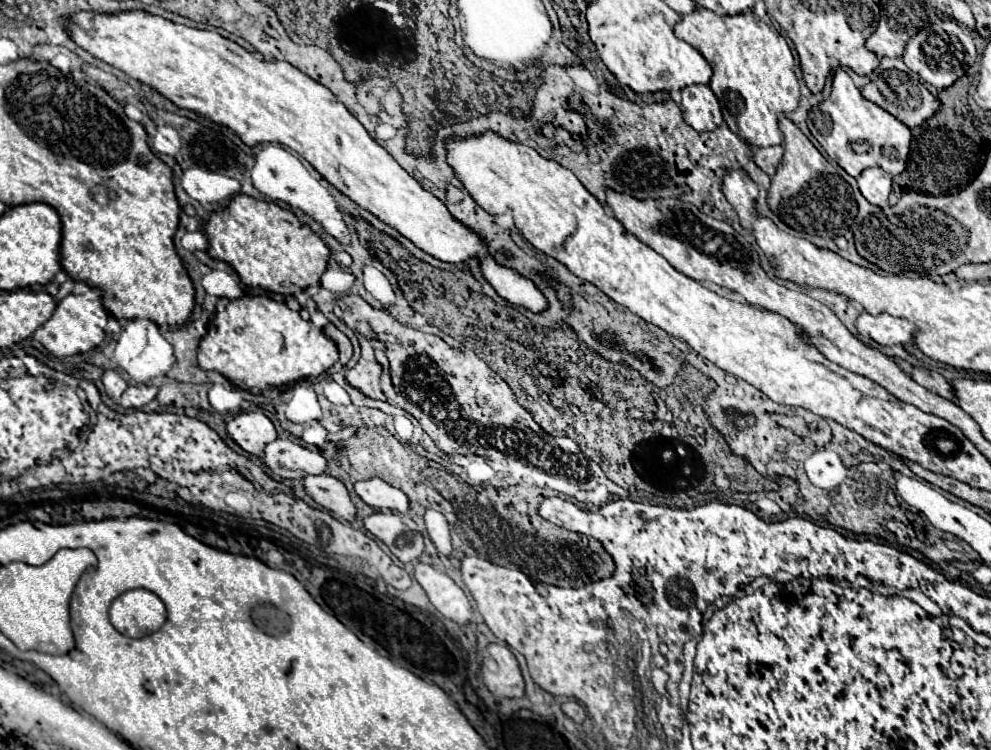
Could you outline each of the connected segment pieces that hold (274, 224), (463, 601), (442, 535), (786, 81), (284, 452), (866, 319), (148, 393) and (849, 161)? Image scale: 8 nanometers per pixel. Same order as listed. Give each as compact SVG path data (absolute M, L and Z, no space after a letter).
M235 195L225 209L215 211L205 221L203 229L209 241L207 253L213 259L229 263L237 271L243 285L261 287L265 291L279 293L279 295L293 295L295 289L307 289L311 285L319 285L319 279L325 273L327 261L331 255L327 245L307 225L303 225L291 211L281 209L277 203L253 199L249 195Z
M417 563L413 567L413 577L425 589L429 601L443 617L459 625L469 621L471 605L467 601L467 595L455 585L455 581L447 573L437 571L435 567L425 563Z
M425 511L425 525L427 525L427 533L433 541L433 545L437 547L439 553L449 555L451 553L451 535L449 535L449 523L447 519L439 513L439 511Z
M695 7L695 11L681 17L673 31L709 61L713 69L709 87L721 103L729 129L755 147L779 145L783 133L777 121L781 113L797 109L799 83L793 73L791 49L771 19L767 15L761 19L755 13L717 15L705 7Z
M275 439L265 447L265 465L283 479L303 479L307 475L321 475L327 461L321 453L309 451L287 439Z
M861 313L857 319L857 329L861 335L871 337L879 345L895 345L895 343L905 345L917 333L917 327L911 321L887 313L881 313L877 317L869 313Z
M129 385L127 391L121 395L119 405L123 409L141 409L151 399L155 399L157 393L159 393L159 387L155 385Z
M843 69L835 71L827 113L831 115L833 129L825 137L823 149L851 177L857 179L859 173L867 167L881 167L885 173L889 173L893 177L903 173L907 157L909 157L909 145L911 145L909 127L903 125L899 119L895 119L885 109L881 109L879 105L867 101L861 95L861 91L855 87L853 79Z

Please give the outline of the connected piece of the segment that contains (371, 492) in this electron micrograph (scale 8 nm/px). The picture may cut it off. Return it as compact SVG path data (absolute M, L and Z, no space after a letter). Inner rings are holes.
M367 479L367 481L355 481L355 493L373 509L383 511L397 511L405 513L409 509L409 499L403 491L391 487L389 483L381 479Z

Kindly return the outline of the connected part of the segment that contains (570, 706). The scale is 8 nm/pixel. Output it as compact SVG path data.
M567 701L567 703L563 703L563 711L565 711L565 715L567 717L571 717L575 723L583 723L585 721L585 711L583 711L583 707L577 703L577 701Z

